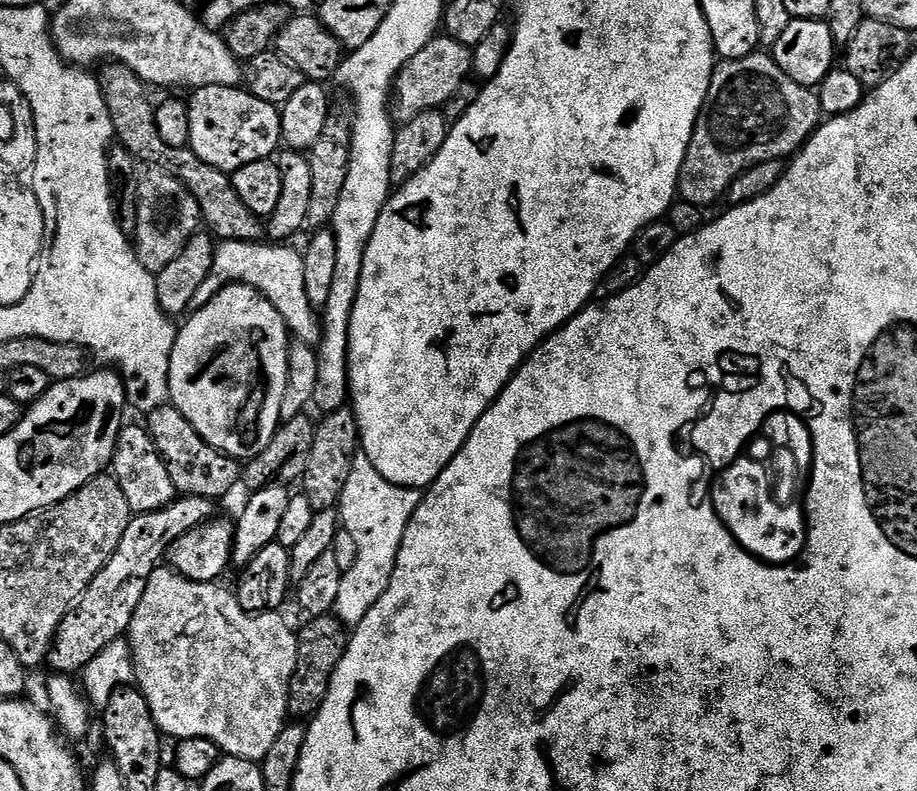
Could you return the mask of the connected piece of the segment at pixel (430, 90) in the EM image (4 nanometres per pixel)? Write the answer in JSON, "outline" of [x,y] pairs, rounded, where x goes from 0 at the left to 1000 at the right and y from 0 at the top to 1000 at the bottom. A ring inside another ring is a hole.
{"outline":[[[486,43],[477,44],[475,49],[470,51],[465,58],[460,58],[460,63],[456,63],[456,68],[451,68],[451,73],[447,73],[447,78],[443,78],[441,87],[432,95],[430,107],[431,150],[439,154],[461,142],[483,138],[491,119],[495,119],[495,114],[499,114],[499,109],[504,109],[504,104],[514,96],[515,61],[498,51],[492,51]]]}

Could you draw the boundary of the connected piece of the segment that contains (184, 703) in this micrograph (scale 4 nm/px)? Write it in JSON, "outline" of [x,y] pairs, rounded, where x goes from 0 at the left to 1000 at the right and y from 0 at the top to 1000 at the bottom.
{"outline":[[[176,716],[164,726],[164,736],[159,741],[159,751],[155,751],[155,761],[150,761],[150,771],[146,771],[146,781],[142,786],[137,808],[144,823],[144,836],[148,843],[147,869],[159,882],[164,893],[164,903],[168,903],[168,913],[180,932],[189,930],[189,937],[195,938],[203,933],[225,933],[240,946],[244,956],[254,956],[282,963],[290,958],[294,943],[303,934],[303,928],[312,917],[316,901],[314,898],[314,879],[316,877],[316,857],[321,857],[321,842],[325,837],[325,817],[327,815],[324,800],[300,774],[269,774],[264,771],[256,747],[239,743],[239,737],[212,736],[198,726],[194,726],[185,716]]]}

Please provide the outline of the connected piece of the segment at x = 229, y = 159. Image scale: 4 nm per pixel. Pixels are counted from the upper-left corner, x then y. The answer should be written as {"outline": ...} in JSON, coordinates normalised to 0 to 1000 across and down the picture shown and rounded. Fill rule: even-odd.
{"outline":[[[262,109],[215,111],[204,128],[207,139],[205,186],[220,200],[220,205],[229,205],[229,210],[252,220],[264,215],[268,205],[291,202],[302,196],[308,182],[305,137],[302,133],[286,129],[286,124]]]}

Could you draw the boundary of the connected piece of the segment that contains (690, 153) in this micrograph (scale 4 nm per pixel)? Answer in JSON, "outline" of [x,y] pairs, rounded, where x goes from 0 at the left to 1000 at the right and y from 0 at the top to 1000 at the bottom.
{"outline":[[[826,63],[814,73],[804,76],[785,76],[776,90],[774,114],[770,119],[770,129],[761,144],[761,154],[757,159],[757,169],[752,174],[752,185],[748,190],[748,200],[742,216],[740,252],[757,255],[764,260],[776,258],[794,241],[796,230],[805,225],[818,210],[836,202],[855,202],[872,191],[885,168],[896,155],[893,120],[887,113],[866,104],[856,94],[841,70]]]}

